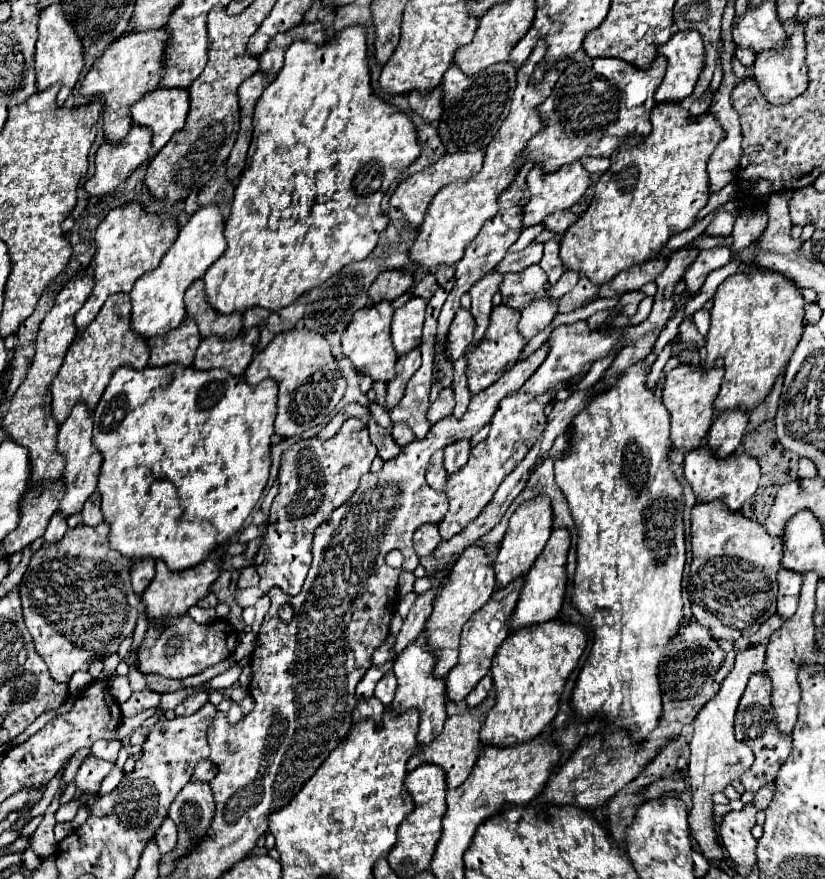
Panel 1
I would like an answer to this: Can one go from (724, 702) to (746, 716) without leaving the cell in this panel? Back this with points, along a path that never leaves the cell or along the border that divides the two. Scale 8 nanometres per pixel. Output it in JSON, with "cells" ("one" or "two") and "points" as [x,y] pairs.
{"cells":"two","points":[[747,771],[754,763],[754,755],[750,748],[737,741],[734,734],[734,720],[749,677],[764,670]]}

